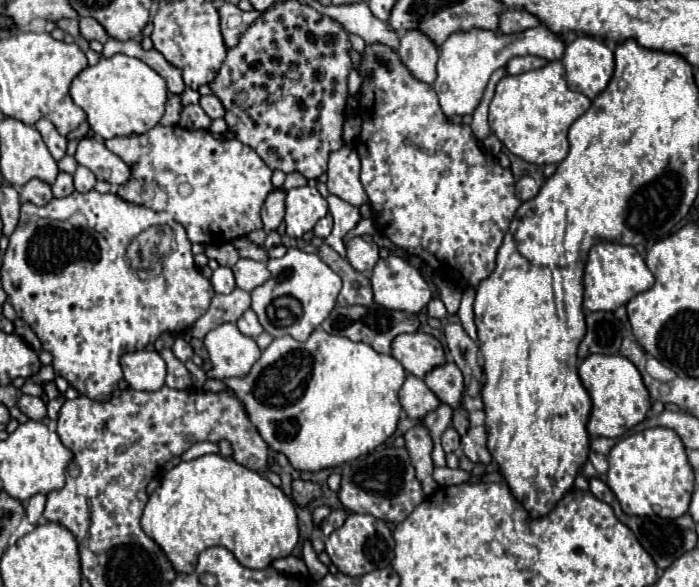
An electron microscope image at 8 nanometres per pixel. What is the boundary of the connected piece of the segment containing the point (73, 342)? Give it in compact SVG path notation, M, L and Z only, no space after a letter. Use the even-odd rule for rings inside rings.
M73 193L75 205L81 205L79 213L67 217L67 221L39 217L35 205L21 205L21 219L13 235L9 237L9 247L1 263L1 287L7 293L7 301L13 305L15 313L35 331L45 351L53 355L53 369L81 395L93 401L109 401L115 385L123 379L119 357L131 353L131 349L143 349L155 343L163 333L183 333L187 331L207 309L215 295L211 281L205 279L195 269L191 241L183 227L173 221L167 213L157 213L153 209L133 205L123 201L113 193ZM153 225L169 225L177 237L177 249L165 257L163 273L147 281L139 279L129 267L125 251L127 245L145 229Z

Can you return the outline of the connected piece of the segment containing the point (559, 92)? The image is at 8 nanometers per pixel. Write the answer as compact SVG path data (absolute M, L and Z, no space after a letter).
M551 61L541 69L505 75L495 89L489 105L489 125L499 141L517 157L535 163L561 163L569 153L567 131L577 117L589 109L591 101L577 91L571 91L565 81L561 61Z

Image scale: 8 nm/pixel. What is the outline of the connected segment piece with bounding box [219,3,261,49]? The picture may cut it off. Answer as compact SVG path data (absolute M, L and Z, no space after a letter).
M223 3L219 7L221 33L227 49L233 49L239 43L239 37L261 17L261 11L241 11L237 5Z

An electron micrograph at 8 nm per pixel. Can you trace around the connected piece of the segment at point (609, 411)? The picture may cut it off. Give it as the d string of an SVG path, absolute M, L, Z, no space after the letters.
M587 355L579 365L579 377L591 395L587 433L591 437L621 437L647 417L651 407L641 373L623 355Z

